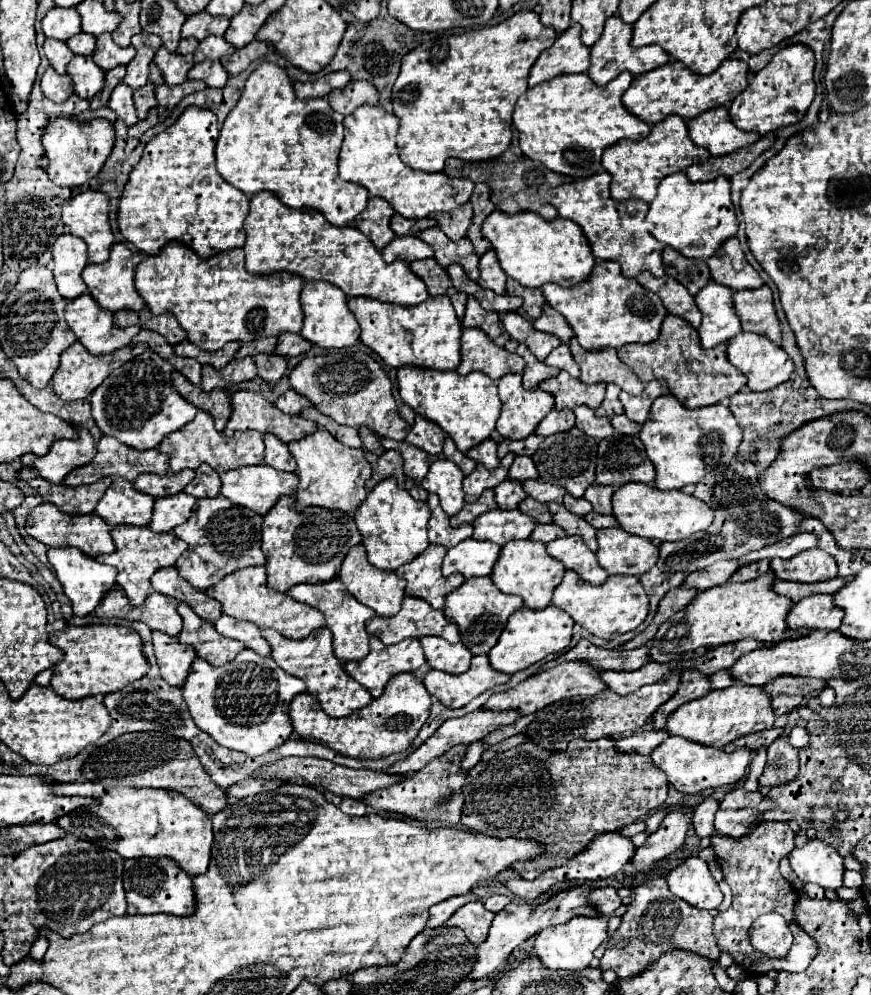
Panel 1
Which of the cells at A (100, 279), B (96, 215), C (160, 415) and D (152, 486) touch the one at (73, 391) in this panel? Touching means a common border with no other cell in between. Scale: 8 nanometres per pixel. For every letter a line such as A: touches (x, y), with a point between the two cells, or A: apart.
A: apart
B: apart
C: touches (115, 368)
D: apart

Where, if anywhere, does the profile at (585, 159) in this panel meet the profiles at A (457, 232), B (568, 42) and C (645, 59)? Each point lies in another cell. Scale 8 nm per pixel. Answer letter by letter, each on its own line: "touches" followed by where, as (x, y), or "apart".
A: apart
B: touches (556, 76)
C: touches (610, 81)

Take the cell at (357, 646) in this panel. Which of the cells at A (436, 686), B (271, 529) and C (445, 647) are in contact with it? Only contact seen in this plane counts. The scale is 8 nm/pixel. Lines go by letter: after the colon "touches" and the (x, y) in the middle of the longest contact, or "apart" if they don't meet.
A: apart
B: touches (311, 582)
C: apart

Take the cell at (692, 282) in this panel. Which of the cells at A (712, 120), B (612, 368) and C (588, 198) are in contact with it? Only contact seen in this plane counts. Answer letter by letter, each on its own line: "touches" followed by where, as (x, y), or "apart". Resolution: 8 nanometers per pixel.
A: apart
B: apart
C: touches (662, 260)

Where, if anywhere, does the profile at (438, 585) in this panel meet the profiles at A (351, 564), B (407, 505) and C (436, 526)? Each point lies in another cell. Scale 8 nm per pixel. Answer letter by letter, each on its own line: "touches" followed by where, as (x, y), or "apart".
A: touches (404, 580)
B: touches (413, 558)
C: touches (438, 544)

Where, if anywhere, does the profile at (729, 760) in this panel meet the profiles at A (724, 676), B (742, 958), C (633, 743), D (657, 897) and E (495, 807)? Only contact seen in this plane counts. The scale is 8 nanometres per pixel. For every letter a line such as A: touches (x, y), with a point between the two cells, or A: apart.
A: apart
B: apart
C: touches (658, 745)
D: apart
E: touches (660, 769)

